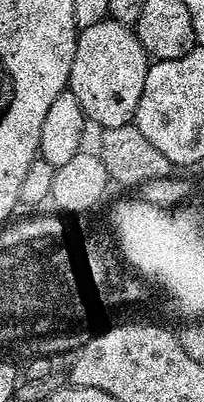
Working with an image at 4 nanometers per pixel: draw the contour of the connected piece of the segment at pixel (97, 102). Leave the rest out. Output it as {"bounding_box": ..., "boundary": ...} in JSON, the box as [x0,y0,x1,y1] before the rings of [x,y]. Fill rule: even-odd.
{"bounding_box":[69,19,148,130],"boundary":[[[108,19],[78,30],[69,91],[83,108],[84,118],[96,121],[100,130],[132,124],[141,91],[145,91],[148,64],[148,55],[134,28]]]}

